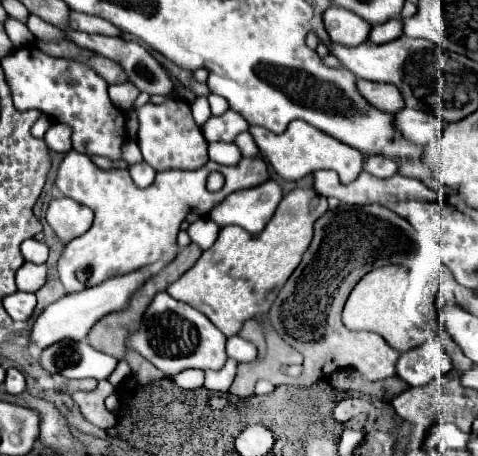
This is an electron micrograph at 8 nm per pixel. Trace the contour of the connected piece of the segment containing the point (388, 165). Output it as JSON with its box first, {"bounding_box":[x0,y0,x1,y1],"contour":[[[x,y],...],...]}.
{"bounding_box":[364,156,398,178],"contour":[[[370,156],[366,160],[366,166],[364,166],[366,172],[370,172],[372,176],[376,178],[390,178],[396,174],[398,166],[392,158],[386,158],[386,156]]]}

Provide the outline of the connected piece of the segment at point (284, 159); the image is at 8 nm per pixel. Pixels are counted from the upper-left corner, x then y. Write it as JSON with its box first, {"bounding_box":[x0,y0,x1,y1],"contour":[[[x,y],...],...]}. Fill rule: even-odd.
{"bounding_box":[248,120,362,182],"contour":[[[302,120],[290,122],[286,132],[282,132],[282,134],[272,134],[262,126],[250,126],[248,132],[252,134],[252,138],[254,138],[260,154],[266,158],[266,162],[284,180],[294,182],[316,170],[336,170],[340,174],[342,182],[350,182],[362,170],[362,152],[358,152],[356,148],[350,148],[348,144],[334,140],[332,136],[326,136],[324,132],[318,132],[316,128],[310,128],[310,124],[306,124]]]}

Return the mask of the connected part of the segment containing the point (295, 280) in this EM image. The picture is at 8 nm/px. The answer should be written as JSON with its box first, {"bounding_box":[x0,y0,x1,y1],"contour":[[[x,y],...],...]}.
{"bounding_box":[270,204,416,388],"contour":[[[380,204],[370,206],[338,206],[336,210],[328,210],[324,216],[320,216],[314,224],[314,238],[308,250],[302,256],[302,262],[294,270],[294,274],[288,278],[288,282],[280,288],[274,304],[270,306],[270,324],[274,330],[302,356],[302,374],[298,378],[288,378],[288,382],[282,382],[284,386],[292,388],[308,388],[316,384],[316,380],[330,376],[336,370],[342,368],[354,368],[360,372],[364,380],[384,380],[392,376],[394,362],[398,360],[400,352],[390,348],[378,334],[374,332],[350,332],[344,328],[340,314],[344,308],[344,302],[350,294],[350,290],[358,284],[358,280],[368,274],[374,268],[396,264],[408,268],[408,232],[410,232],[410,260],[416,256],[416,232],[402,220],[400,216],[394,216],[388,208],[382,208]]]}

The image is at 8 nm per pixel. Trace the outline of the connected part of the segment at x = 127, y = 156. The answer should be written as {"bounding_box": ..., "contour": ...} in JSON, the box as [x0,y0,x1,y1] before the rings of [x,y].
{"bounding_box":[122,141,143,164],"contour":[[[135,141],[125,142],[122,147],[122,158],[129,164],[140,163],[143,160],[140,149]]]}

